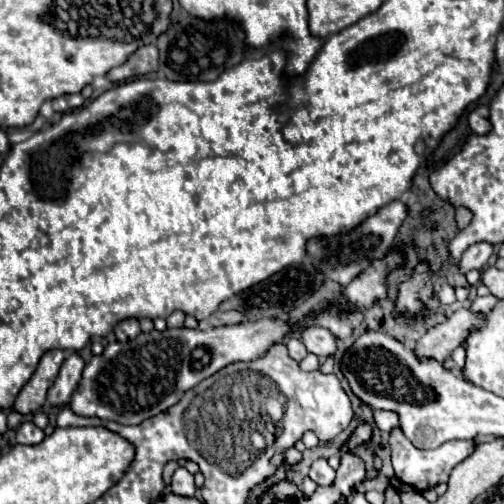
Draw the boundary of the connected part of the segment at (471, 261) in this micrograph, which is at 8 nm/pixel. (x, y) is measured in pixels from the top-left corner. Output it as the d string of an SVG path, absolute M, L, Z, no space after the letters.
M486 241L470 245L460 259L460 271L468 273L470 269L484 269L484 265L488 265L492 253L494 253L494 247Z

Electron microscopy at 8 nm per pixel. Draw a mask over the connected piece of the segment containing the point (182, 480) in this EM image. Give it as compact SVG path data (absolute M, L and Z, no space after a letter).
M178 467L172 475L172 491L176 495L184 495L184 497L192 497L194 491L196 491L196 485L194 485L194 475L184 469L184 467Z

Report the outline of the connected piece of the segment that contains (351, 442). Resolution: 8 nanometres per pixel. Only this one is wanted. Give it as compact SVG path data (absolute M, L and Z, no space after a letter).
M364 423L364 425L358 425L358 427L356 427L356 431L352 433L352 437L346 441L344 449L348 451L348 449L352 449L352 447L366 445L366 443L370 441L370 435L372 435L372 427L370 427L368 423Z

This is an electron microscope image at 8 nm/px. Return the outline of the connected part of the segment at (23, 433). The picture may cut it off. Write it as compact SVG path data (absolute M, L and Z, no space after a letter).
M24 421L18 429L16 429L16 441L20 445L38 445L44 441L44 431L40 427L36 427L32 421Z

